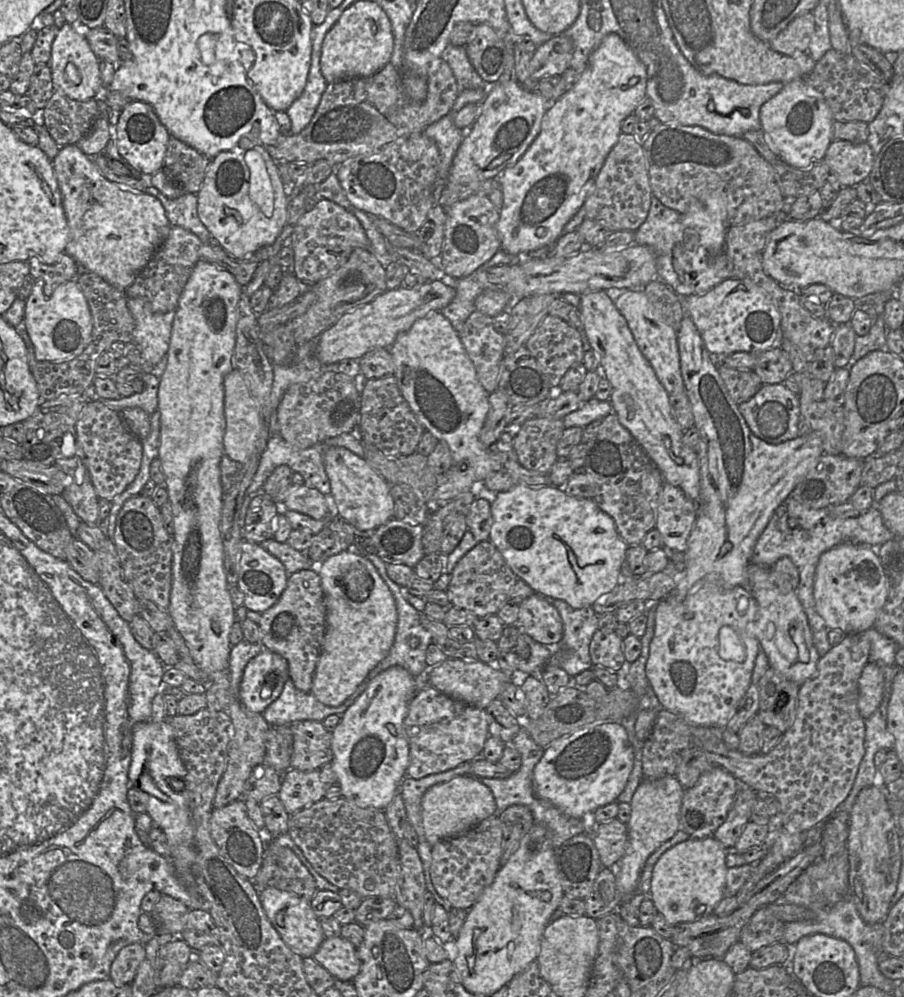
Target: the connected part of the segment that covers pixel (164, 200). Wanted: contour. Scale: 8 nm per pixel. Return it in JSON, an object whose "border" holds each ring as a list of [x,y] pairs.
{"border":[[[152,185],[145,188],[145,193],[161,202],[171,226],[180,226],[191,231],[204,243],[220,245],[199,219],[196,194],[183,193],[176,199],[170,199]]]}

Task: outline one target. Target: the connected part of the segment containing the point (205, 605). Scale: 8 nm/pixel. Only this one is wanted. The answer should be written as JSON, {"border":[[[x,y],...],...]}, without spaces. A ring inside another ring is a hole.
{"border":[[[199,261],[194,266],[178,301],[165,369],[158,389],[158,457],[164,474],[164,487],[173,507],[174,520],[172,586],[168,612],[188,646],[193,662],[208,675],[228,670],[232,648],[229,634],[237,619],[224,569],[224,546],[220,530],[223,508],[220,462],[224,455],[223,438],[226,428],[223,381],[234,369],[238,302],[242,292],[243,288],[234,276],[216,264]]]}

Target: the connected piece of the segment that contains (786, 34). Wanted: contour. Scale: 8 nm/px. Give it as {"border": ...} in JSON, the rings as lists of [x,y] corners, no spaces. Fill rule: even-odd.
{"border":[[[812,12],[803,13],[793,19],[774,39],[769,47],[781,54],[791,56],[806,52],[815,29]]]}

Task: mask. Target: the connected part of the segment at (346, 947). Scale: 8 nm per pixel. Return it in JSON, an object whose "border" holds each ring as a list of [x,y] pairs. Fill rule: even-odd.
{"border":[[[343,937],[325,938],[312,956],[335,979],[352,981],[360,972],[356,947]]]}

